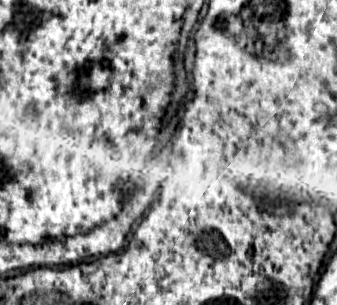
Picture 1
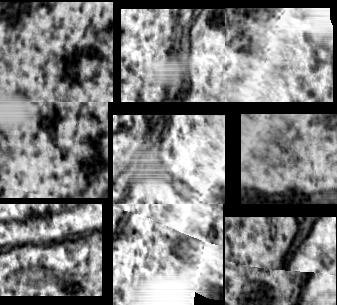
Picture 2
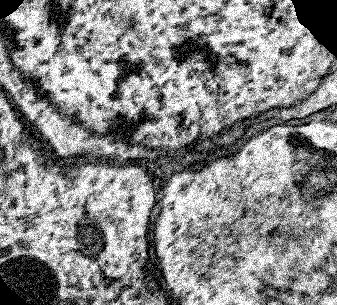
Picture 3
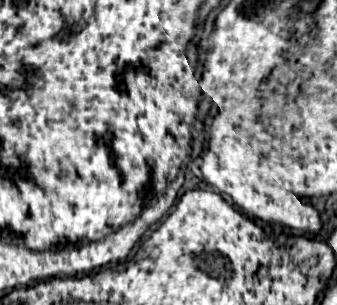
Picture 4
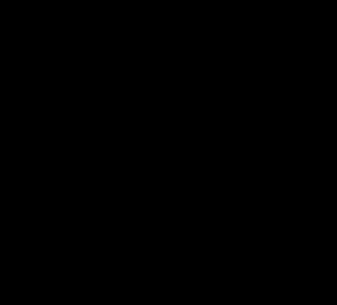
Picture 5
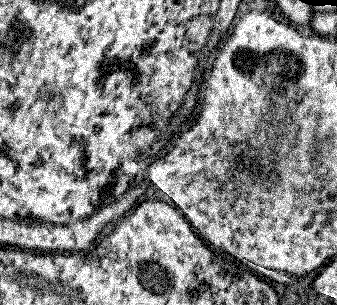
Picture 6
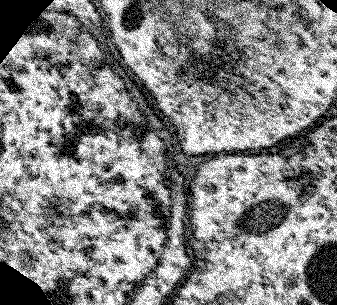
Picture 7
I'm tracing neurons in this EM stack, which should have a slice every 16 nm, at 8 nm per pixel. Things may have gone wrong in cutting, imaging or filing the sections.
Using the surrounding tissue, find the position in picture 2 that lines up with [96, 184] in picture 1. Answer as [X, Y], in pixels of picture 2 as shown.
[63, 162]

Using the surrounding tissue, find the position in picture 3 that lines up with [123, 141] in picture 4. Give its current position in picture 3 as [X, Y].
[140, 80]

